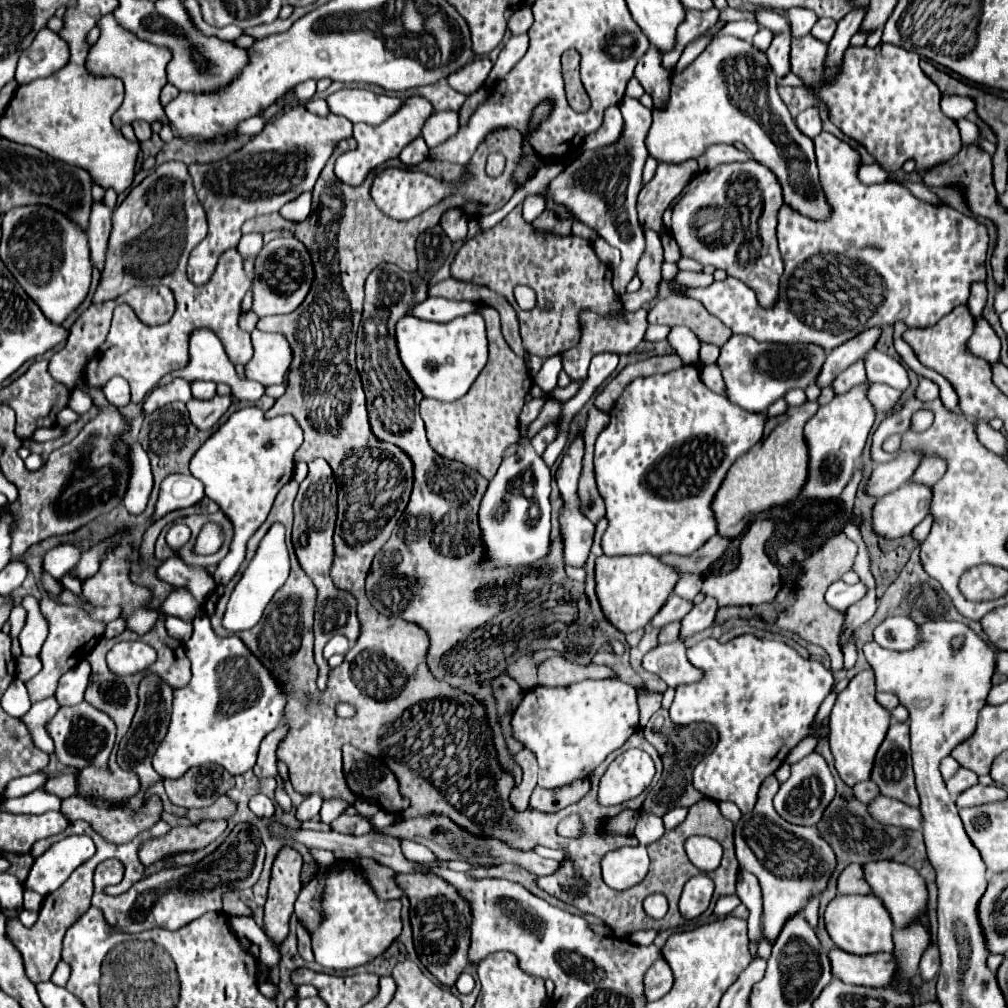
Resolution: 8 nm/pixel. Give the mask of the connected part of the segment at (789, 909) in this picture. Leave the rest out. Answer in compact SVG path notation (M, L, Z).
M768 776L760 786L760 796L752 812L744 814L736 824L734 844L740 868L754 874L762 890L762 932L764 938L774 944L782 924L794 914L802 914L806 902L812 896L822 894L828 888L828 880L836 870L836 856L830 844L818 836L816 828L794 826L778 816L772 806L772 798L778 792L776 776Z

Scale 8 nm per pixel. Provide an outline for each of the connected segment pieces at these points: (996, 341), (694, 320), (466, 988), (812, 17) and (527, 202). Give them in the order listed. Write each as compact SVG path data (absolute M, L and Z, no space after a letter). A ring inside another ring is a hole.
M981 318L976 321L974 334L968 340L968 352L990 364L998 362L1000 358L1001 341L990 324Z
M670 296L660 300L648 314L648 322L686 326L698 336L700 342L716 344L716 346L724 346L732 336L730 328L726 328L716 316L710 316L704 304L698 304L698 300L680 298L680 296Z
M462 972L462 976L456 982L456 988L460 994L470 994L474 990L474 978L468 972Z
M790 8L790 10L786 10L786 16L788 16L790 32L794 38L802 38L802 36L810 34L812 26L818 20L818 16L808 8Z
M527 196L523 201L522 215L528 222L534 222L546 210L546 200L542 196Z

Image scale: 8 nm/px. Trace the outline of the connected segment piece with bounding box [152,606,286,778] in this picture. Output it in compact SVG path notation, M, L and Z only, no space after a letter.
M202 606L198 608L198 614L194 618L194 634L184 644L184 648L186 656L190 656L192 662L192 680L184 688L174 690L172 720L166 738L160 742L154 754L154 770L162 778L180 778L188 768L206 762L220 764L230 774L244 774L252 770L256 764L256 754L262 738L286 722L286 692L280 680L276 680L276 676L246 648L246 644L242 644L240 638L220 638L212 630L208 614Z

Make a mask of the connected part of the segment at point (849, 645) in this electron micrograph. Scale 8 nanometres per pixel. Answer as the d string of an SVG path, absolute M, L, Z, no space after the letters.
M848 638L842 650L844 650L844 670L848 670L848 668L852 668L852 666L856 664L856 660L858 660L858 648L856 648L856 644L852 642L852 638Z

